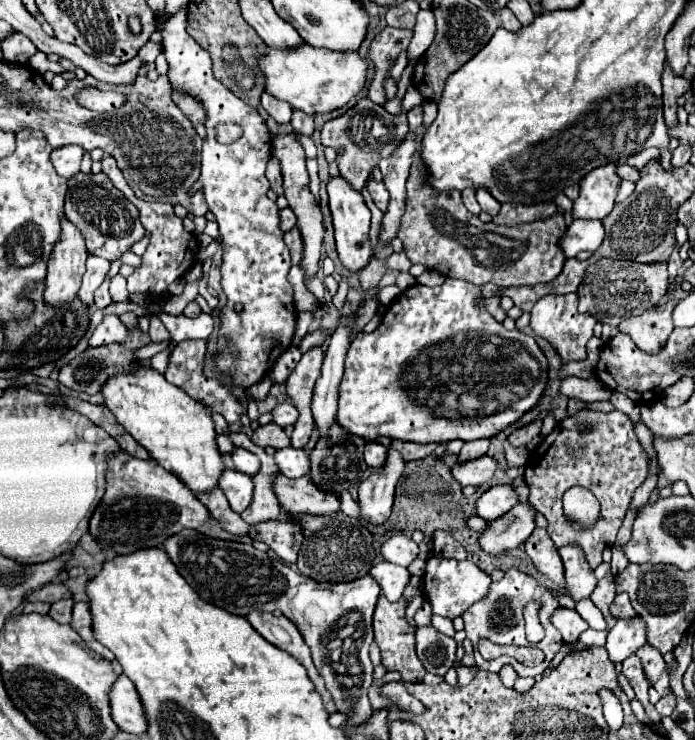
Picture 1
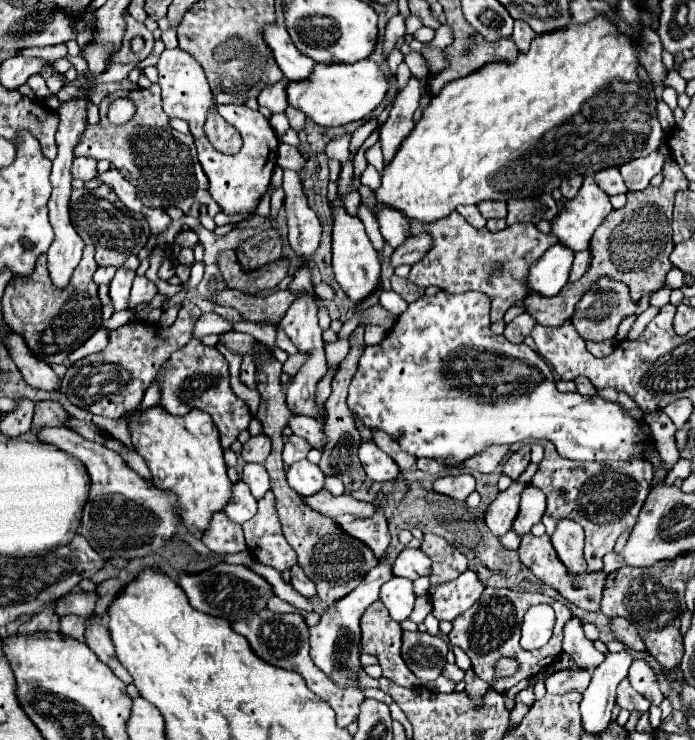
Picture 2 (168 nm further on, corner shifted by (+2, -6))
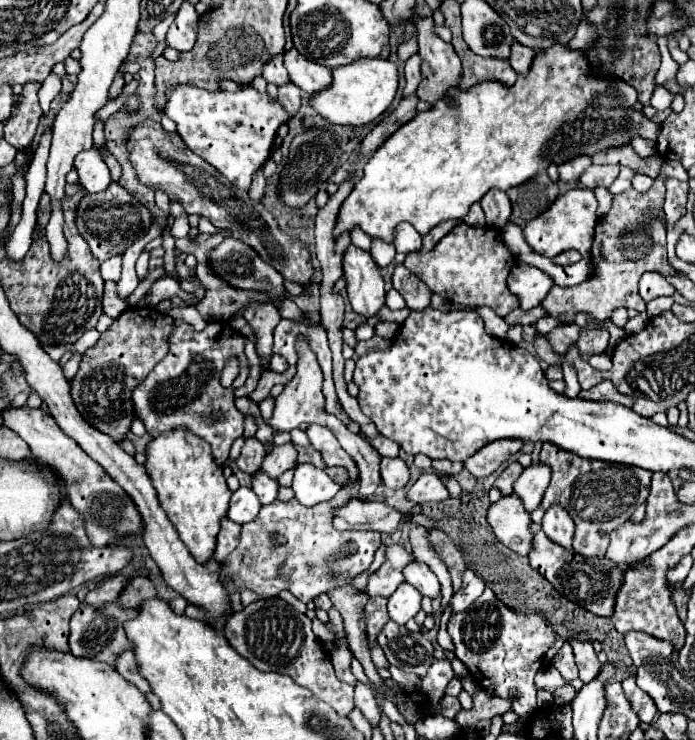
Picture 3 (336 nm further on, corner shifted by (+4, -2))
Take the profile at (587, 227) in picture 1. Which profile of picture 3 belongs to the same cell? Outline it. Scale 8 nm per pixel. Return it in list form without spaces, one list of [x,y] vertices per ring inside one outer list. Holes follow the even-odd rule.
[[[521,262],[513,266],[513,272],[509,274],[507,284],[509,284],[509,290],[519,298],[521,308],[529,310],[543,302],[543,298],[553,286],[553,278],[543,270]]]

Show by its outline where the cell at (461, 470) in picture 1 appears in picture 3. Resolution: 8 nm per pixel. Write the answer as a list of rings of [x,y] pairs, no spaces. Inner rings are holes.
[[[425,472],[419,476],[419,480],[409,488],[407,498],[415,504],[423,504],[423,502],[441,502],[451,498],[449,490],[443,482],[443,478],[435,472]]]

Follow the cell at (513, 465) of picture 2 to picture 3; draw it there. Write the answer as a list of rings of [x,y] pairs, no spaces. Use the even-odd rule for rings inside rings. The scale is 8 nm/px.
[[[511,462],[495,480],[495,486],[501,490],[501,494],[511,494],[513,492],[513,484],[519,478],[519,474],[523,472],[523,466],[519,462]]]

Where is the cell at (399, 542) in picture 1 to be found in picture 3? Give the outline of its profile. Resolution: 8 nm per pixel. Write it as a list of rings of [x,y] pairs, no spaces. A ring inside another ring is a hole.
[[[413,560],[411,564],[405,566],[403,576],[409,584],[413,584],[423,596],[435,598],[439,596],[439,580],[435,576],[435,572],[421,560]]]

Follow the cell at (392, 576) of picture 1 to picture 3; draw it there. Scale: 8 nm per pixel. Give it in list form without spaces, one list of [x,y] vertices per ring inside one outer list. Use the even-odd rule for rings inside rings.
[[[403,582],[391,596],[389,596],[389,616],[397,624],[405,624],[421,610],[421,594],[411,584]]]

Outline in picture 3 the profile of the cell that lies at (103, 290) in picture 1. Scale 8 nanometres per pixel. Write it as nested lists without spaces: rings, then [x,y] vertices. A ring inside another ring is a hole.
[[[105,282],[105,296],[103,296],[103,312],[107,316],[117,318],[123,310],[127,308],[127,302],[119,300],[115,294],[115,284],[113,282]]]

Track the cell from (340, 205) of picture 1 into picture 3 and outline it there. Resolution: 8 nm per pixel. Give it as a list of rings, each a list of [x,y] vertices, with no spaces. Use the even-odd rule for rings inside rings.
[[[349,244],[343,254],[343,278],[353,310],[365,318],[375,316],[385,304],[385,288],[373,256],[367,250]]]

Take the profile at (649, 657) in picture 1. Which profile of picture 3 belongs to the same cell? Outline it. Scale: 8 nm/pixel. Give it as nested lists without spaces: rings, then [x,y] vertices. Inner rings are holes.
[[[629,676],[629,678],[623,680],[623,690],[625,690],[625,696],[629,696],[633,708],[637,708],[637,714],[639,714],[641,722],[651,724],[651,720],[657,716],[657,708],[653,704],[651,696],[637,686],[635,676]]]

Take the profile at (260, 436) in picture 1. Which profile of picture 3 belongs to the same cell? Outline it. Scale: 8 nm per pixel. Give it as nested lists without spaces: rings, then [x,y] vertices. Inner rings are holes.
[[[247,438],[245,446],[241,450],[241,456],[237,458],[237,468],[243,472],[257,472],[263,464],[265,458],[265,448],[257,438]]]

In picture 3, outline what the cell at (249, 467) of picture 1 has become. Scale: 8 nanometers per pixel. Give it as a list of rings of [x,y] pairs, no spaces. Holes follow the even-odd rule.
[[[255,472],[253,476],[251,476],[251,488],[253,488],[253,492],[259,496],[259,500],[261,500],[261,504],[269,504],[269,502],[273,502],[275,498],[277,498],[277,488],[279,488],[279,484],[273,480],[273,478],[269,478],[265,472]]]

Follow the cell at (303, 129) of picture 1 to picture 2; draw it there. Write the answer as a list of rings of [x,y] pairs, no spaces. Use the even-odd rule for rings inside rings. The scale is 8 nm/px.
[[[287,106],[285,114],[287,114],[287,118],[289,118],[289,122],[291,122],[291,128],[293,128],[293,130],[301,130],[301,128],[305,126],[305,114],[303,114],[303,112],[299,112],[297,108]]]

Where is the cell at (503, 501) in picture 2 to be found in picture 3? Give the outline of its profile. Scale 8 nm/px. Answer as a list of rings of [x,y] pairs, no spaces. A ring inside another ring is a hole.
[[[515,494],[501,496],[497,502],[493,502],[487,510],[487,522],[501,544],[517,554],[529,554],[533,540],[533,534],[529,532],[531,516],[525,512],[521,500]]]

